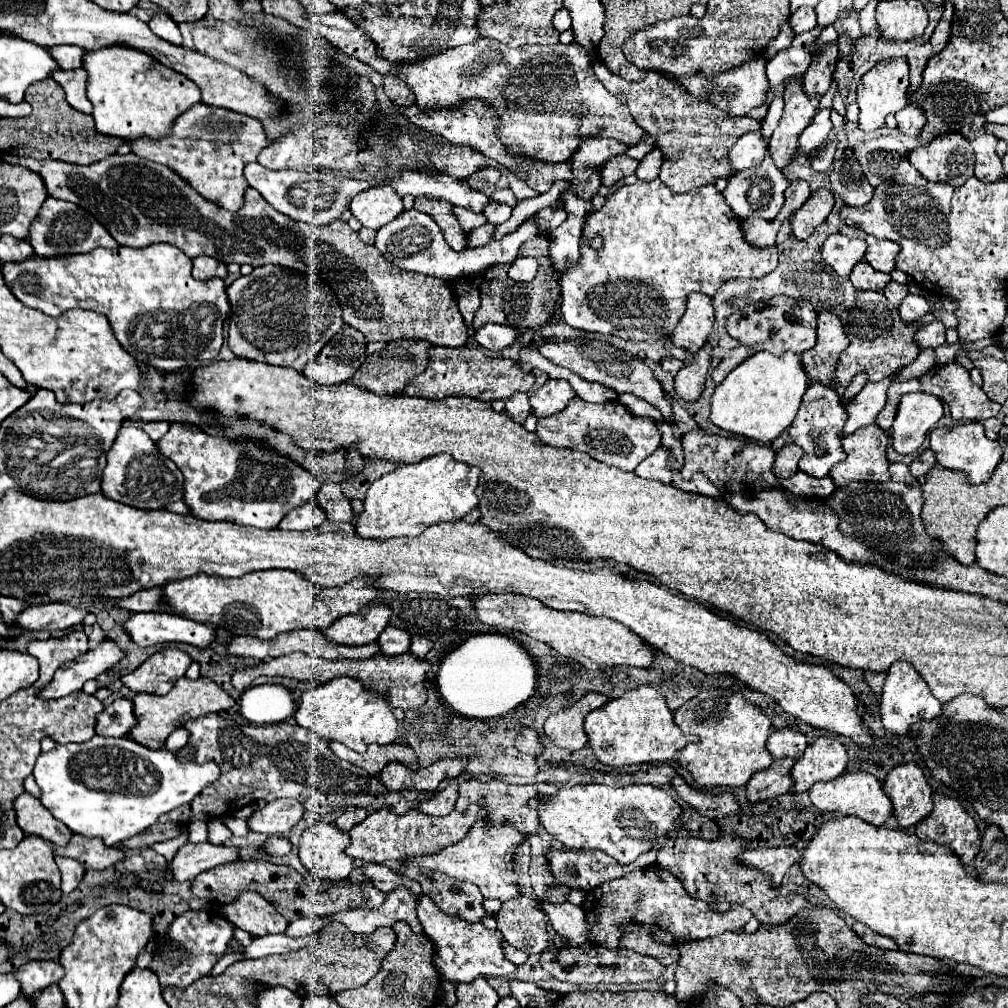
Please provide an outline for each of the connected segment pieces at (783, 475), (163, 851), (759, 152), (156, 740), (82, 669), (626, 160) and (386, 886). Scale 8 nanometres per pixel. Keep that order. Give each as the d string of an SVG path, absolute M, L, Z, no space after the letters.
M788 443L784 445L778 453L776 453L776 461L772 465L774 469L774 475L778 479L788 479L792 477L796 471L798 471L798 461L802 457L802 449L794 443Z
M184 833L182 837L178 835L176 839L172 839L172 841L164 841L164 843L156 843L156 845L152 845L152 849L156 851L156 853L160 853L160 855L164 855L166 857L166 861L170 861L172 857L174 857L174 853L184 845L188 841L188 835Z
M762 131L742 135L742 139L738 139L736 145L730 149L730 163L734 173L756 167L758 163L762 163L764 153L766 153L766 141L762 137Z
M186 677L178 679L174 683L174 689L168 695L150 695L150 693L138 693L134 697L134 713L138 717L138 725L130 731L130 737L150 749L162 749L166 737L178 729L182 723L186 723L188 719L206 715L206 713L218 713L224 709L234 707L234 699L214 681L210 681L208 677L200 677L196 681L190 681Z
M102 639L94 649L86 651L78 659L64 663L54 679L40 691L44 699L58 699L70 695L72 691L82 689L88 679L96 679L100 673L106 673L118 661L126 657L126 651L114 639Z
M622 153L622 155L616 155L614 159L606 161L606 167L602 167L600 179L608 187L608 185L616 183L618 179L632 175L636 171L636 167L638 167L638 161L632 159L632 157L628 157L626 153Z
M364 863L362 867L364 875L374 883L374 887L378 891L384 891L384 893L390 893L398 887L406 887L412 891L412 895L418 895L422 897L422 887L418 881L412 881L412 879L406 879L402 877L398 871L386 867L386 865L376 865L376 863Z

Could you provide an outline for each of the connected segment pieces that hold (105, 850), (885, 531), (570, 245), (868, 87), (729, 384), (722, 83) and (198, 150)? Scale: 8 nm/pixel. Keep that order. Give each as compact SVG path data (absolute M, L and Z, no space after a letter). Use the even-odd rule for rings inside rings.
M72 835L66 847L54 847L56 857L70 857L86 869L106 869L124 857L118 847L106 847L98 837Z
M892 463L889 471L892 479L888 483L848 483L826 497L824 503L840 517L840 533L858 537L858 541L904 569L934 567L938 563L936 553L946 555L946 551L940 539L926 533L926 523L920 515L924 505L920 481L910 475L908 465L904 463Z
M566 191L560 193L562 199L566 199L566 211L568 219L550 233L550 259L558 273L566 271L568 267L578 263L580 257L580 239L582 239L582 227L584 227L584 215L590 211L592 203L578 199L578 195L566 195Z
M890 57L878 61L858 83L856 87L856 97L858 97L858 107L860 107L860 119L858 125L864 131L872 131L880 125L884 125L884 117L888 113L900 111L908 99L906 99L906 89L908 89L908 63L906 57Z
M756 351L742 361L712 395L710 421L720 429L736 435L756 439L760 443L774 441L794 421L802 395L808 389L808 375L802 361L792 351L772 355L768 351Z
M756 57L756 59L736 67L736 69L730 69L730 71L714 77L714 79L688 77L688 81L684 81L682 85L696 97L708 97L722 111L730 111L730 115L744 117L744 115L748 115L750 109L754 109L754 107L764 103L766 87L768 87L768 81L766 81L766 59L764 57ZM690 83L692 83L692 89L688 87Z
M196 103L174 121L174 129L168 137L158 141L136 139L132 141L132 151L142 159L170 167L202 197L226 207L228 211L236 211L242 205L242 193L248 187L242 169L246 163L256 161L258 153L266 145L268 139L258 119L238 115L236 111L210 107L206 103Z

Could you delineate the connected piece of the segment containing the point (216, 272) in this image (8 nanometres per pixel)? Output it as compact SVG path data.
M200 255L200 257L196 257L192 263L194 263L192 275L194 275L196 279L210 279L210 277L220 277L220 279L224 279L224 277L228 275L226 265L220 263L218 259L214 259L214 257Z

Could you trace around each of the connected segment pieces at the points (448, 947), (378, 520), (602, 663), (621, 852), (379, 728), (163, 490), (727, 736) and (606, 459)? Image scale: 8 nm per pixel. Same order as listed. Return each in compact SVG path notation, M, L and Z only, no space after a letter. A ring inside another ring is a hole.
M422 897L418 901L416 911L418 911L418 921L424 927L424 933L436 945L434 967L444 979L470 983L480 975L508 975L514 971L514 963L504 957L506 939L498 929L490 931L480 922L469 923L460 917L448 915L430 897Z
M434 455L420 463L400 465L376 479L364 499L364 511L356 519L356 533L370 539L388 539L420 535L434 523L458 521L476 505L476 487L482 471L474 465L452 459L452 455Z
M470 595L472 607L478 615L478 619L494 629L512 629L526 633L532 639L538 639L552 649L556 649L560 655L566 655L586 669L606 669L616 665L630 665L630 667L650 667L652 665L652 647L644 643L634 631L630 631L626 625L606 619L606 617L592 617L572 611L554 611L546 607L544 603L538 603L538 599L530 599L524 595Z
M600 783L560 787L552 797L534 797L530 807L538 811L542 827L566 849L600 849L618 863L632 863L640 853L658 845L660 835L674 829L680 805L666 789L654 785L610 787Z
M336 677L316 689L302 695L296 711L298 725L310 729L314 735L326 741L340 741L356 753L364 753L368 745L388 745L396 739L396 717L384 693L362 687L356 679Z
M122 427L118 431L118 437L110 447L108 463L106 463L106 469L104 469L104 475L102 475L102 493L108 499L130 505L130 507L138 507L138 509L164 509L168 503L182 499L182 493L184 493L182 483L184 483L184 477L178 471L178 467L170 465L170 461L156 449L154 441L142 429Z
M710 687L700 691L674 711L674 721L684 733L694 733L700 739L696 745L686 745L680 751L678 763L688 769L702 787L746 785L752 773L768 769L772 763L772 755L766 749L772 721L760 707L752 705L738 687Z
M580 397L570 401L568 407L562 409L558 415L538 419L536 435L546 445L588 453L590 457L622 471L634 471L646 457L650 457L660 447L660 431L654 419L636 417L618 401L594 405Z

